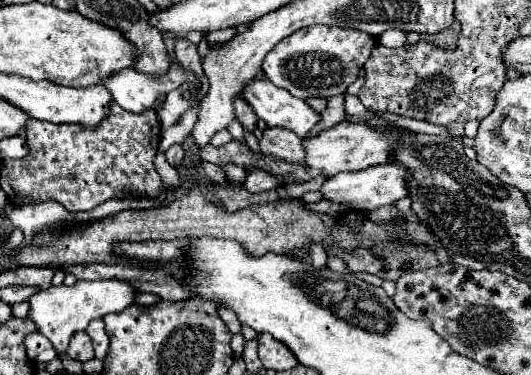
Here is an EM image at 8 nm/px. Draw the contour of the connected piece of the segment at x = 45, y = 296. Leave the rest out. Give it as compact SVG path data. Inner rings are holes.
M77 280L75 286L53 286L49 290L39 290L29 298L29 320L37 326L37 332L43 334L55 348L59 356L67 352L67 344L75 332L87 328L87 324L95 318L103 318L109 312L121 312L133 304L135 292L129 284L121 284L119 280L99 280L85 282Z

